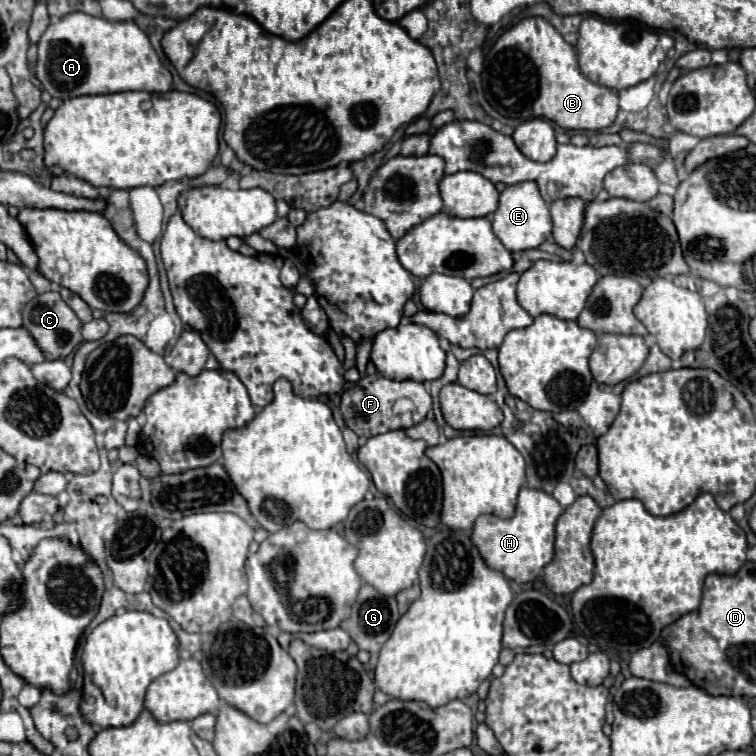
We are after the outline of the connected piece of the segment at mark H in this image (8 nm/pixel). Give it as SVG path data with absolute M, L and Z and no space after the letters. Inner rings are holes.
M522 488L518 494L516 514L512 518L480 516L472 530L472 542L478 546L482 558L492 570L502 572L506 578L526 584L540 576L542 568L554 560L556 520L564 508L544 490Z

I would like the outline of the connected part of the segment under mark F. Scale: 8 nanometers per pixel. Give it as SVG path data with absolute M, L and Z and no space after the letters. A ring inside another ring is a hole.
M372 374L372 376L364 376L358 384L354 384L348 392L342 394L342 402L340 402L340 412L344 416L344 422L348 428L352 428L358 436L376 436L376 434L384 434L390 430L398 430L398 428L410 428L416 422L420 422L422 418L426 418L426 414L432 410L432 400L428 390L424 388L424 384L414 382L414 380L404 380L404 382L396 382L390 378L384 378L382 374ZM400 398L408 398L414 402L416 412L406 412L406 414L396 414L394 402Z

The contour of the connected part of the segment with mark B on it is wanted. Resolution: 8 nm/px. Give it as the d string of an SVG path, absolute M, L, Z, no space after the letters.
M524 18L496 40L486 54L482 84L492 108L508 118L530 120L538 116L566 130L602 130L618 114L618 94L590 82L580 72L574 48L544 18Z

